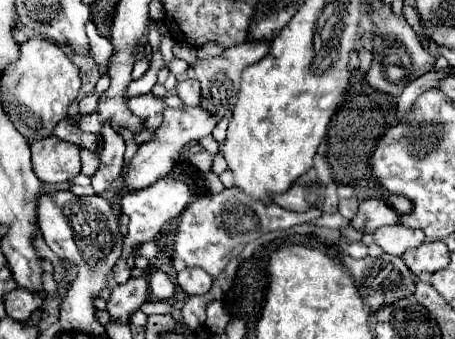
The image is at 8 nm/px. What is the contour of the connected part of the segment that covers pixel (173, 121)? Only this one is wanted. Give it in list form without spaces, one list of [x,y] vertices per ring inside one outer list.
[[[178,107],[178,109],[166,109],[164,111],[164,121],[156,133],[156,137],[152,141],[146,141],[138,147],[138,153],[134,155],[132,163],[130,163],[130,171],[126,177],[126,189],[134,191],[134,189],[144,189],[148,185],[152,185],[156,179],[164,177],[170,173],[170,169],[174,167],[174,163],[178,161],[178,153],[186,143],[194,143],[200,141],[202,137],[210,135],[214,129],[214,119],[210,117],[208,111],[204,111],[202,107]]]

